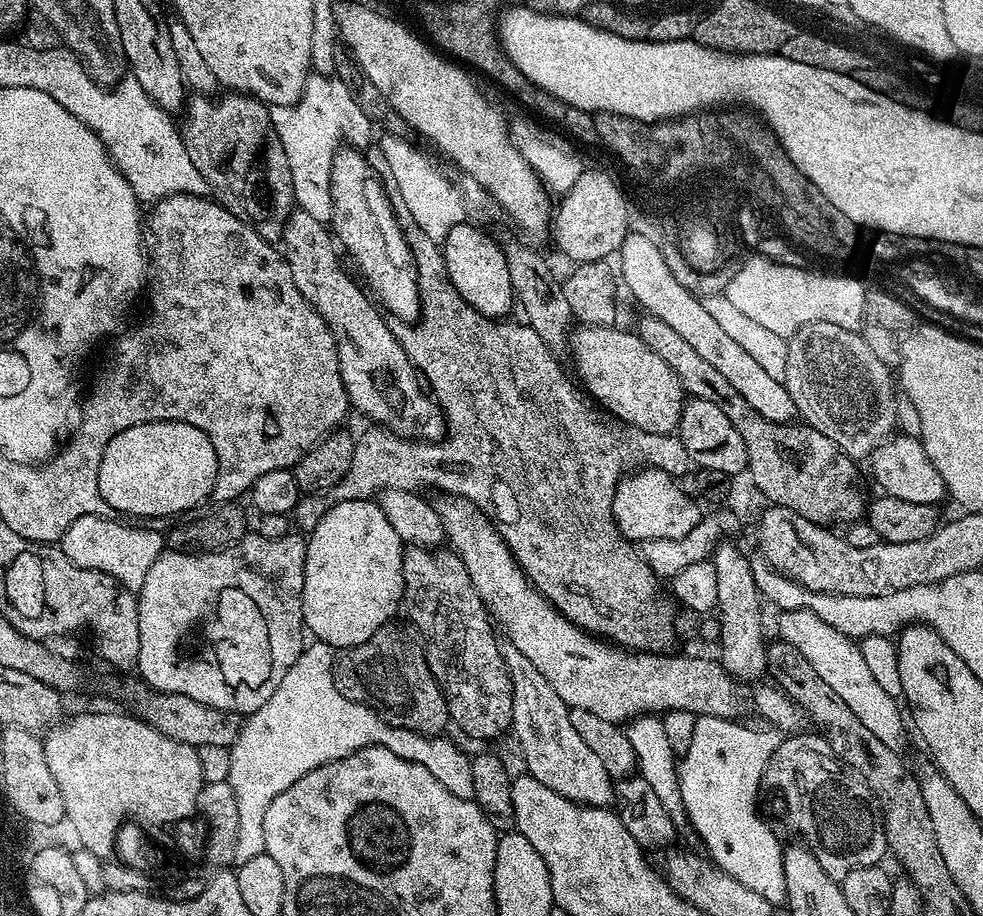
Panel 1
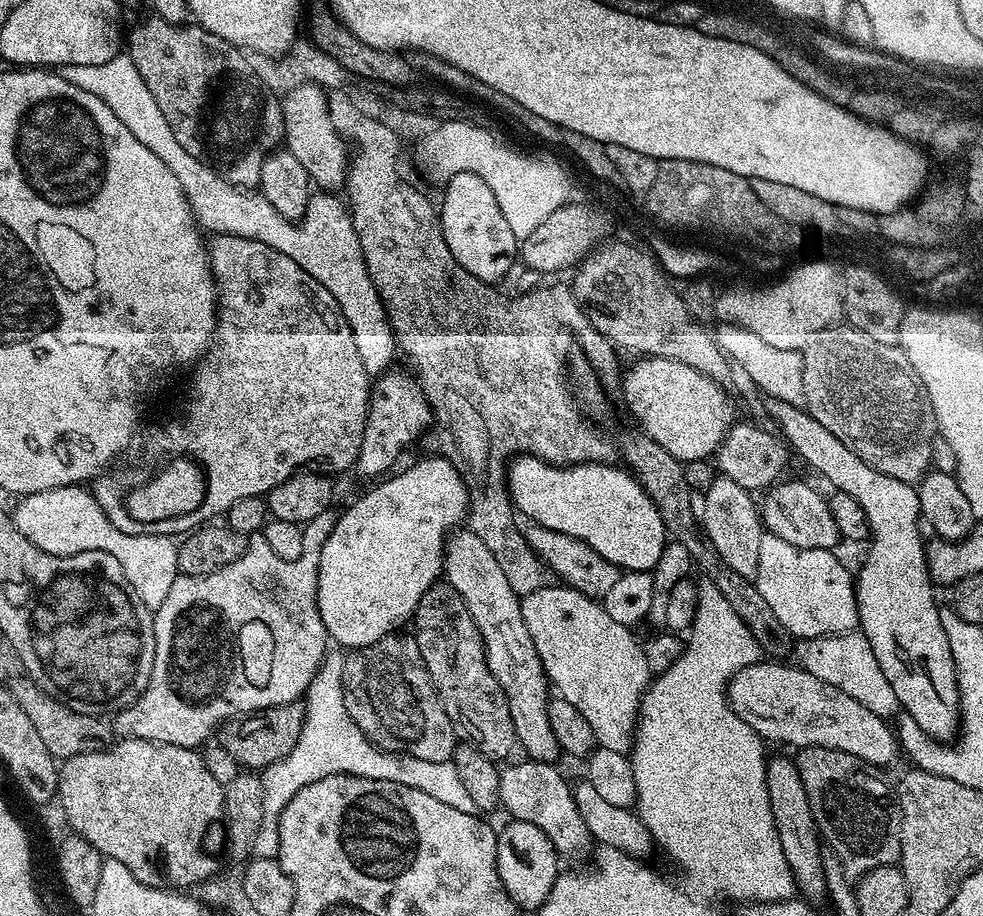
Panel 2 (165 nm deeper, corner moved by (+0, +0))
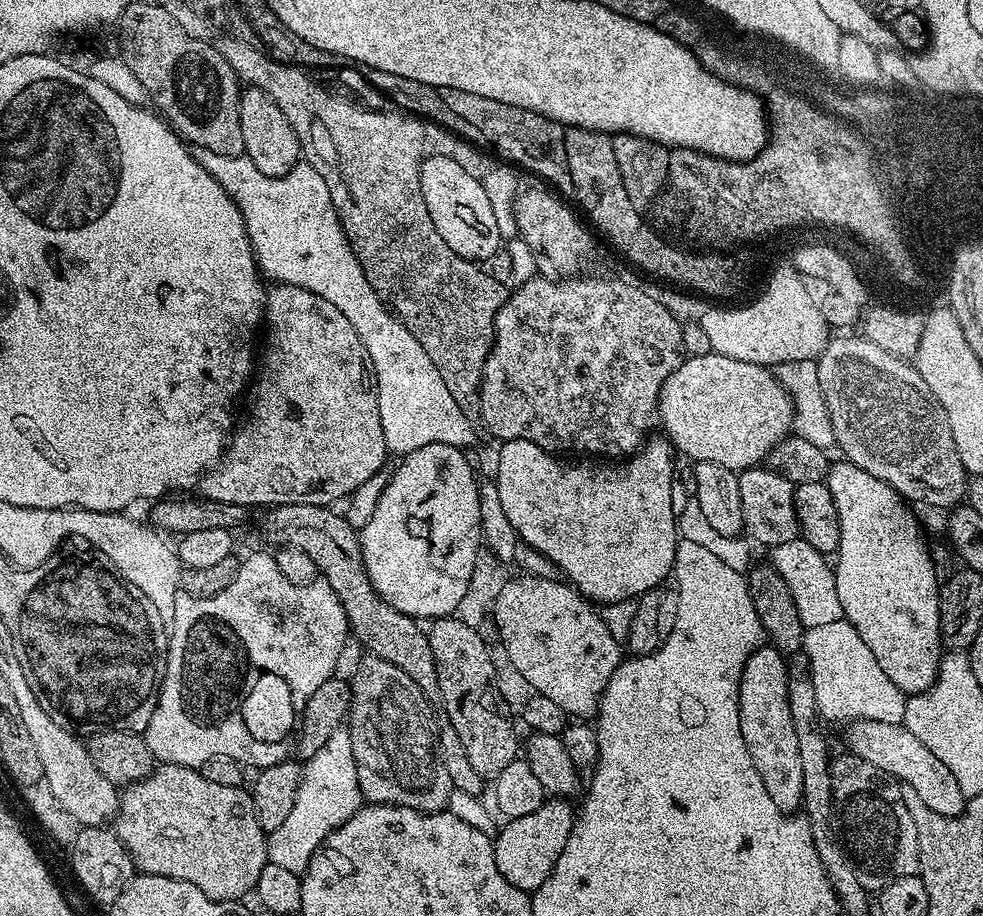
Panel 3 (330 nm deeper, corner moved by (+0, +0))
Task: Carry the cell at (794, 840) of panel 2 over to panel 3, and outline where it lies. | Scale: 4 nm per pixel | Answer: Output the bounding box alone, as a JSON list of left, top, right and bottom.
[740,646,803,813]

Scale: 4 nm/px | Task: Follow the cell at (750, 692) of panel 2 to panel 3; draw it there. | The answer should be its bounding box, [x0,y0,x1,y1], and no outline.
[847,720,966,816]

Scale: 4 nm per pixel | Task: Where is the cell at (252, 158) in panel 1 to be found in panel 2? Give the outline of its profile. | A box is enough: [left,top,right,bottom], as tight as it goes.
[126,14,284,189]

